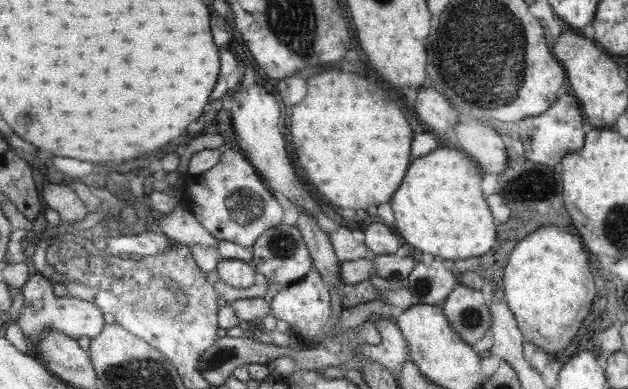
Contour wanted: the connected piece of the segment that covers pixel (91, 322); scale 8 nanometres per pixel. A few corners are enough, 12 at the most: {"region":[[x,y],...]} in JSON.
{"region":[[34,270],[16,323],[33,350],[46,328],[78,341],[107,324],[94,303],[55,296]]}

